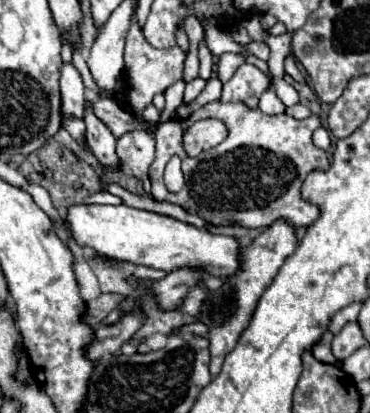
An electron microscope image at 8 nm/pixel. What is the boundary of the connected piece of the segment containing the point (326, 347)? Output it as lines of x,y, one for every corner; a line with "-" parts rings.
324,333
312,347
312,355
322,361
322,363
336,363
336,357
330,351
330,341
332,341
332,333

